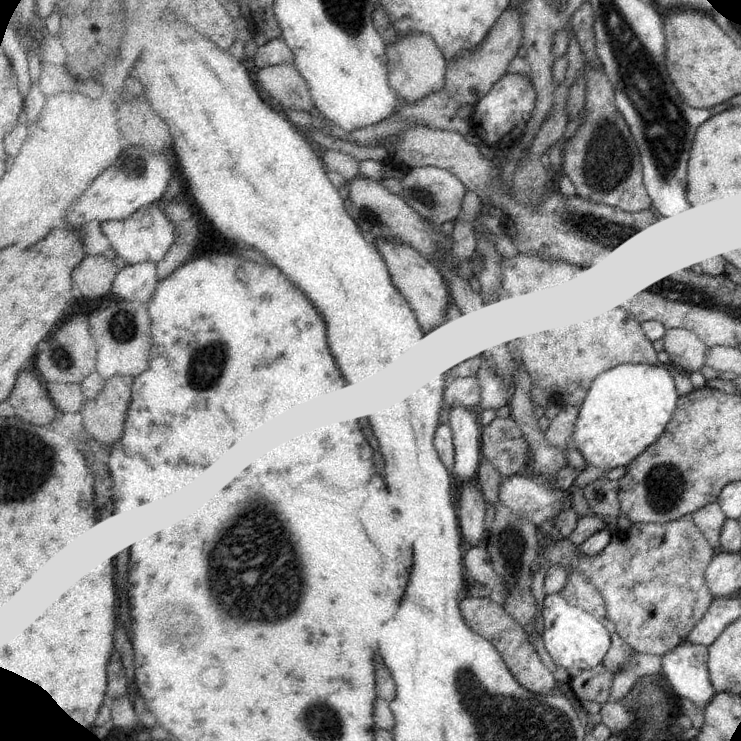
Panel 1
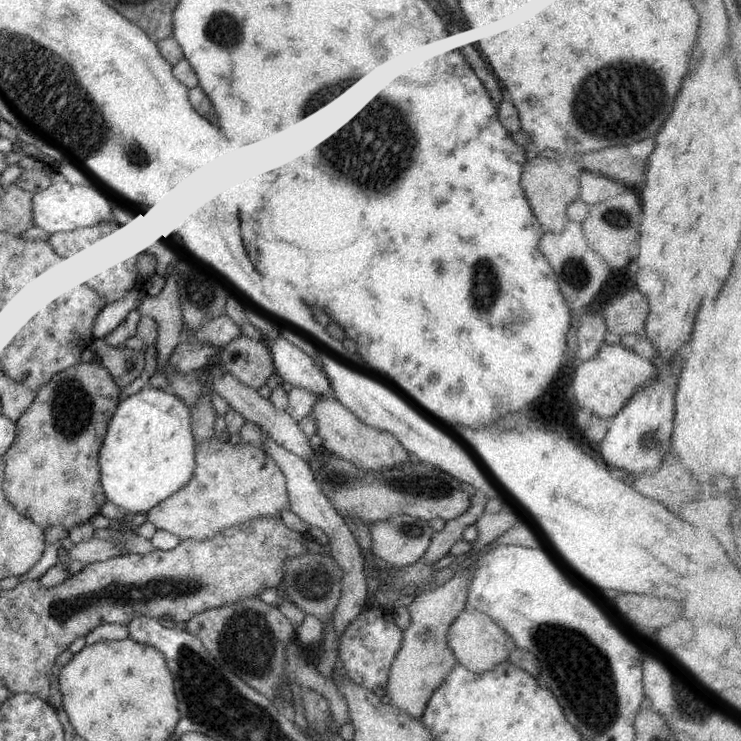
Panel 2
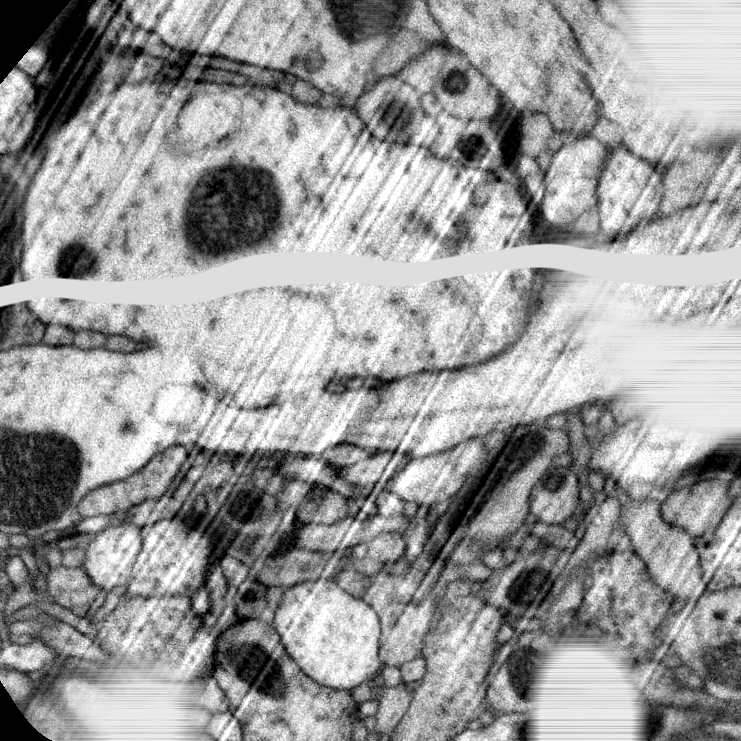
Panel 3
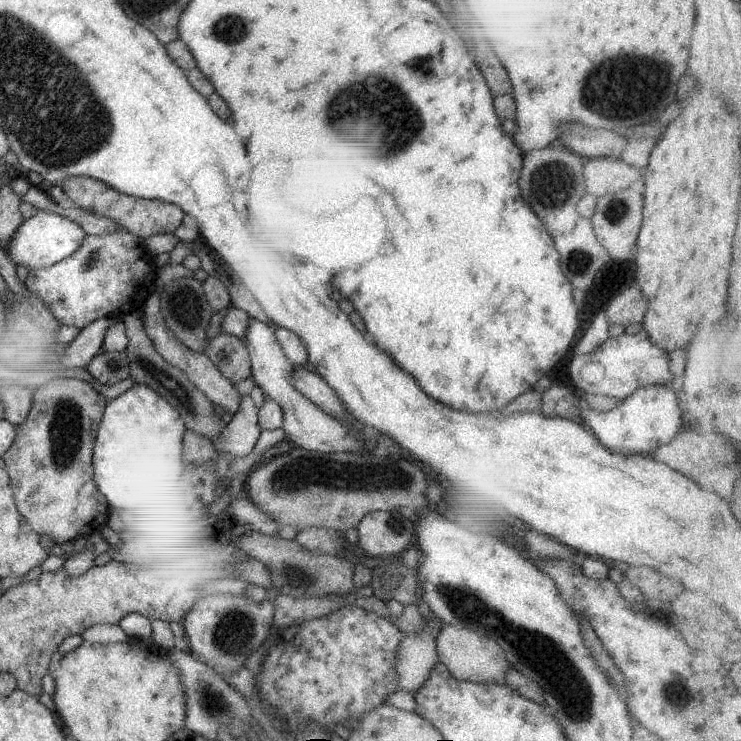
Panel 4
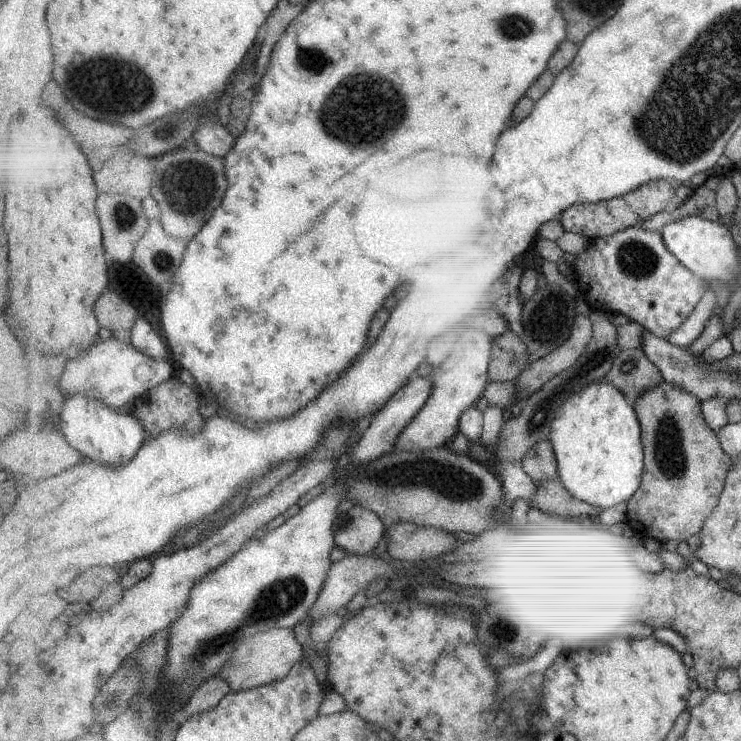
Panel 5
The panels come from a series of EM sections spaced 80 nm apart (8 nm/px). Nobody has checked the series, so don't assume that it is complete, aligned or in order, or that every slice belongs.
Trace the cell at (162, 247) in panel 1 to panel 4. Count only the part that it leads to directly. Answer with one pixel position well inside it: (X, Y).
(620, 365)

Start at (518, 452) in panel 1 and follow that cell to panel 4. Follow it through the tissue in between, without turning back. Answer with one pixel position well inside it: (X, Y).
(228, 353)

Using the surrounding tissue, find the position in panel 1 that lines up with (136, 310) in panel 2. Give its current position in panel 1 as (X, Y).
(570, 544)

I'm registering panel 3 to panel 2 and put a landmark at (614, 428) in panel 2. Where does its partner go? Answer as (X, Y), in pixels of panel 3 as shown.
(599, 204)

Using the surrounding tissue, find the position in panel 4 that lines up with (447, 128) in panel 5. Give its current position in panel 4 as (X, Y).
(293, 128)

